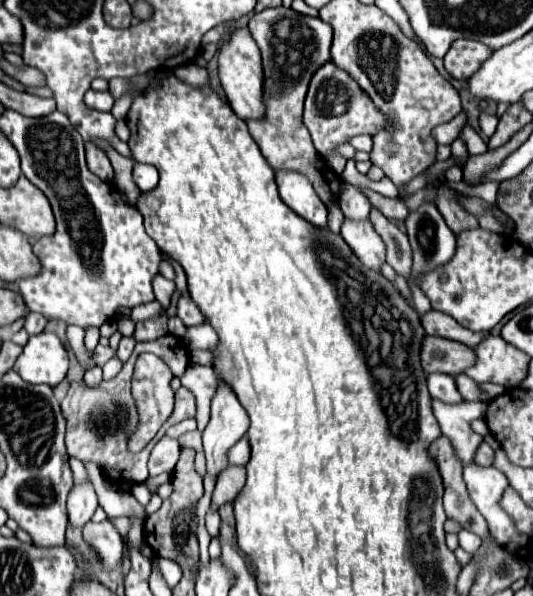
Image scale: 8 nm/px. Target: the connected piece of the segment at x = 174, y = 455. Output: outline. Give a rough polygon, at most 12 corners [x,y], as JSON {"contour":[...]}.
{"contour":[[162,437],[150,455],[150,475],[172,473],[178,441]]}

